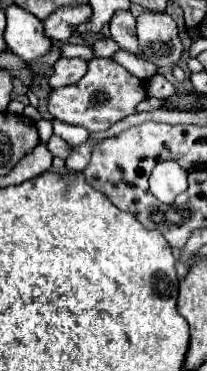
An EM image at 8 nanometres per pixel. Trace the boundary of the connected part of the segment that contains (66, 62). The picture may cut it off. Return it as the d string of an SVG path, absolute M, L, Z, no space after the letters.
M61 57L55 67L53 67L53 75L49 77L49 85L55 87L67 87L67 85L75 85L83 79L83 75L87 73L87 61L73 57Z

